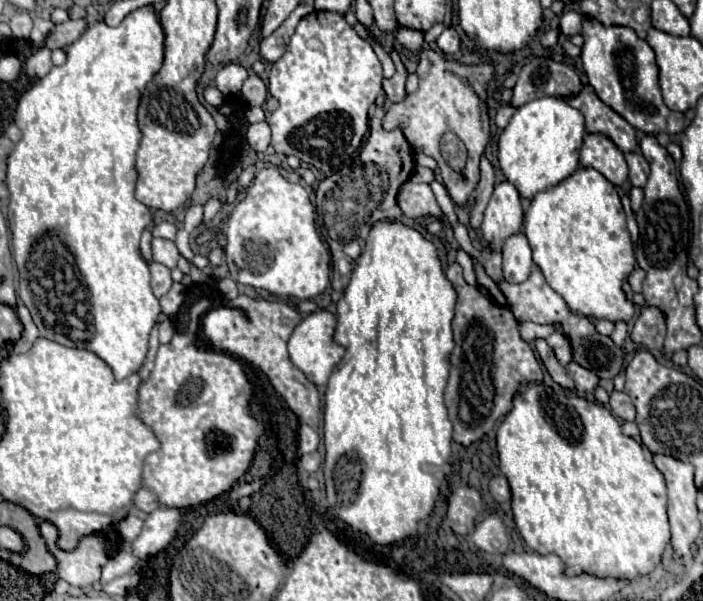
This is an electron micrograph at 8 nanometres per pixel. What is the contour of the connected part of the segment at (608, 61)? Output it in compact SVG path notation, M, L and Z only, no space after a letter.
M584 18L582 24L582 64L588 82L594 86L598 98L608 104L616 114L620 114L628 124L644 134L682 132L682 114L672 112L658 88L658 66L654 50L646 40L638 38L632 28L624 26L602 26L594 18Z

